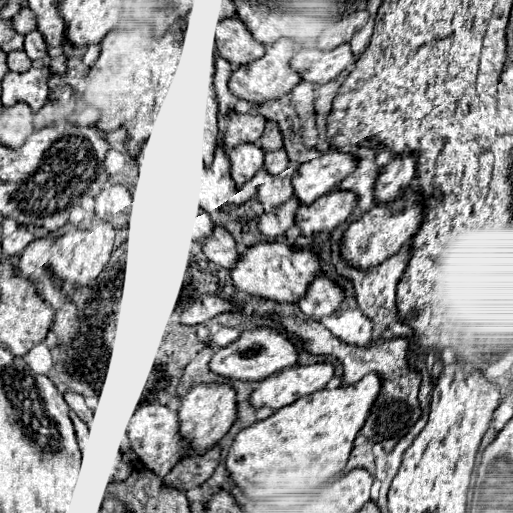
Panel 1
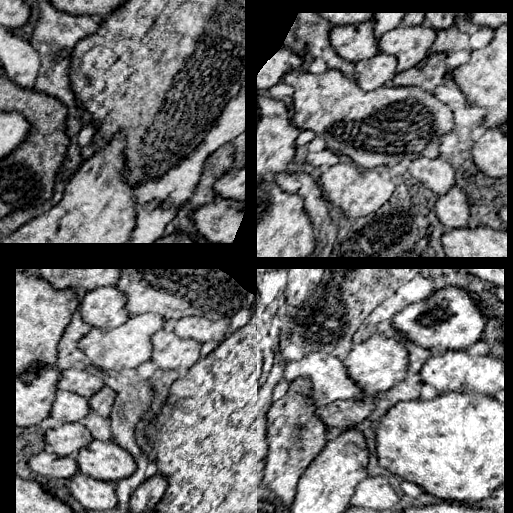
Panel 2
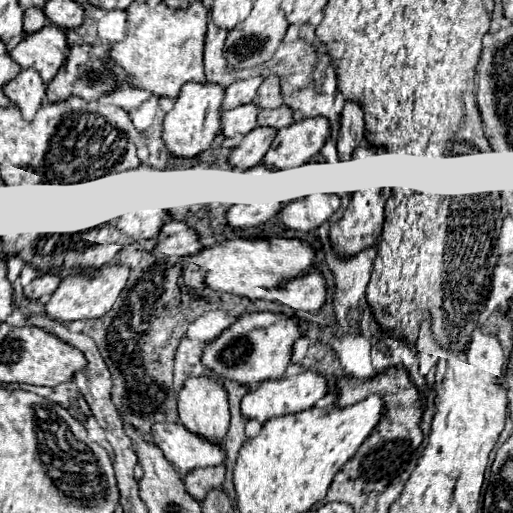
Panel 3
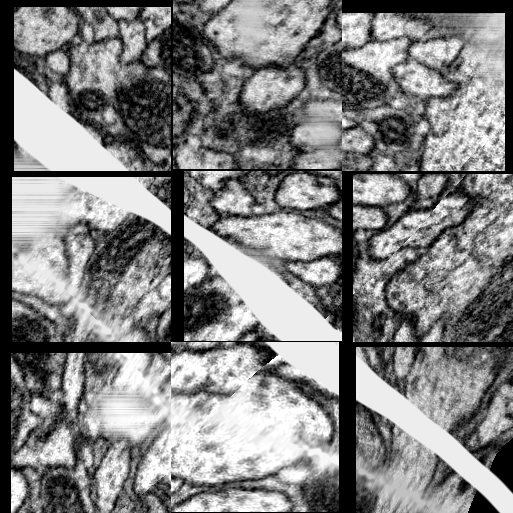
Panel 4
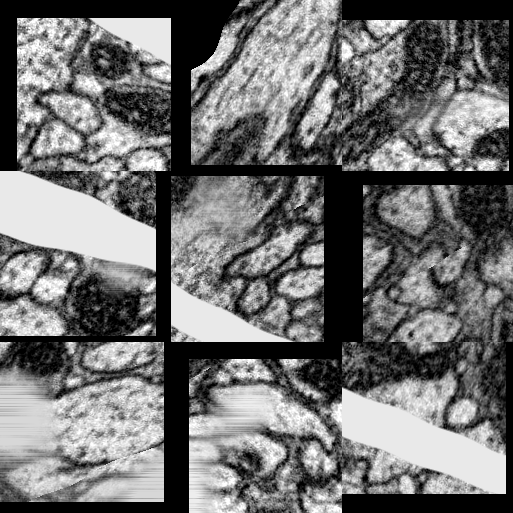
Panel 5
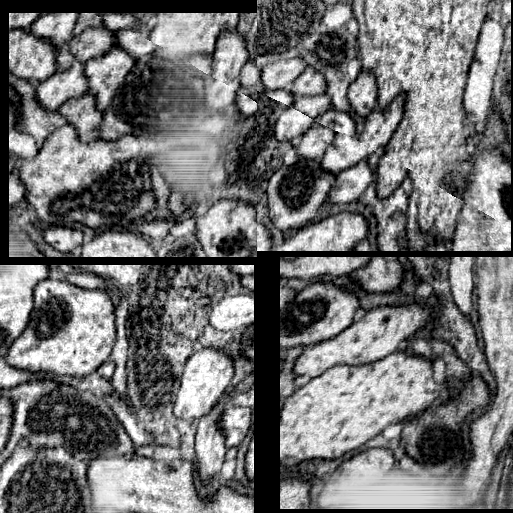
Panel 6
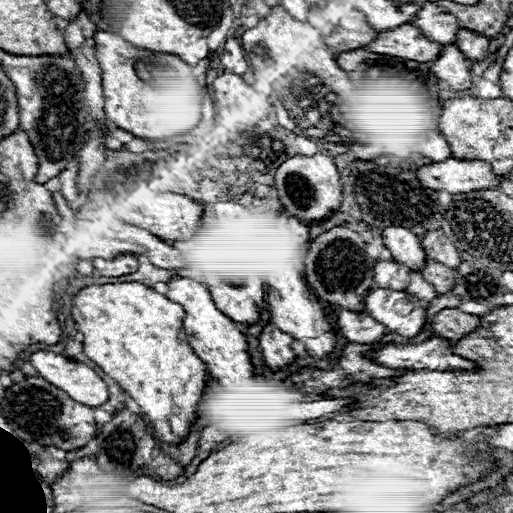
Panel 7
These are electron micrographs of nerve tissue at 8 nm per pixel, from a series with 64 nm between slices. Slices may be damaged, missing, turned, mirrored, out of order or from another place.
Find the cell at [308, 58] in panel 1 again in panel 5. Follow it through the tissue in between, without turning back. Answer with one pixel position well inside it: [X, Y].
[79, 111]

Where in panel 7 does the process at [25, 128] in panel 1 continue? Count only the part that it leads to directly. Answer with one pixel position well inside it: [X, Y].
[354, 33]

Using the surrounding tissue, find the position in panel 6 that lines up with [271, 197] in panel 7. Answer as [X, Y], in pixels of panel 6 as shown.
[223, 269]

